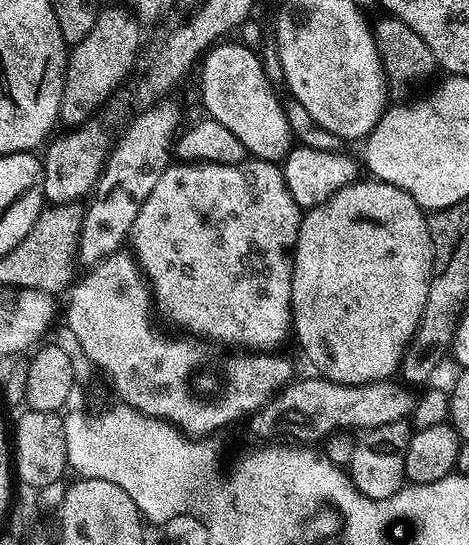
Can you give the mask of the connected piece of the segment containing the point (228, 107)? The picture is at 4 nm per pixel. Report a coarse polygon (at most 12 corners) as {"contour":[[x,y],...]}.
{"contour":[[213,44],[198,68],[205,113],[245,153],[283,161],[292,128],[259,55]]}

